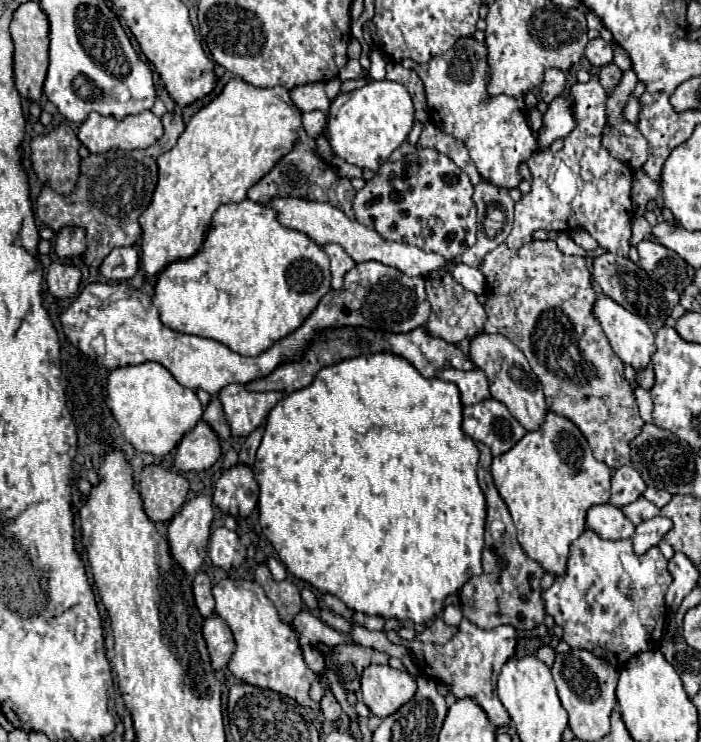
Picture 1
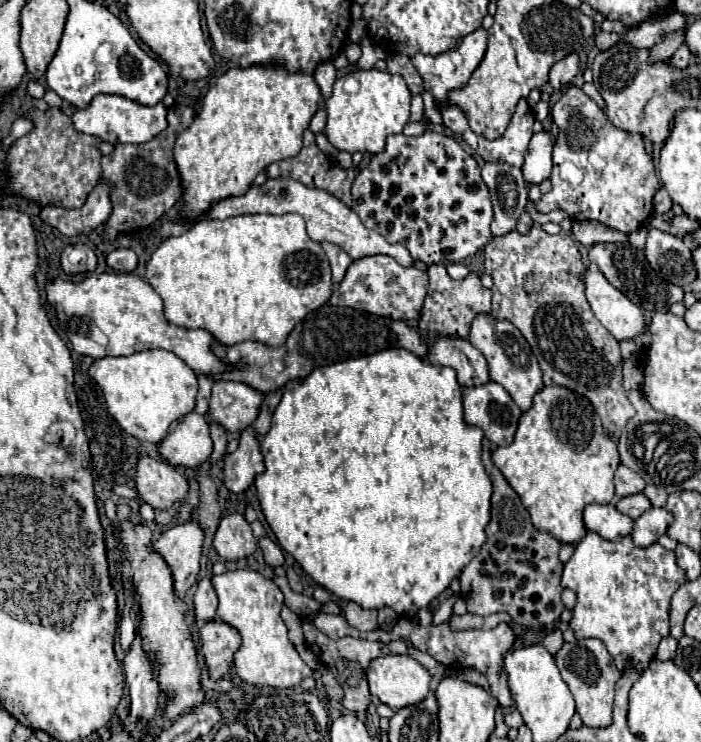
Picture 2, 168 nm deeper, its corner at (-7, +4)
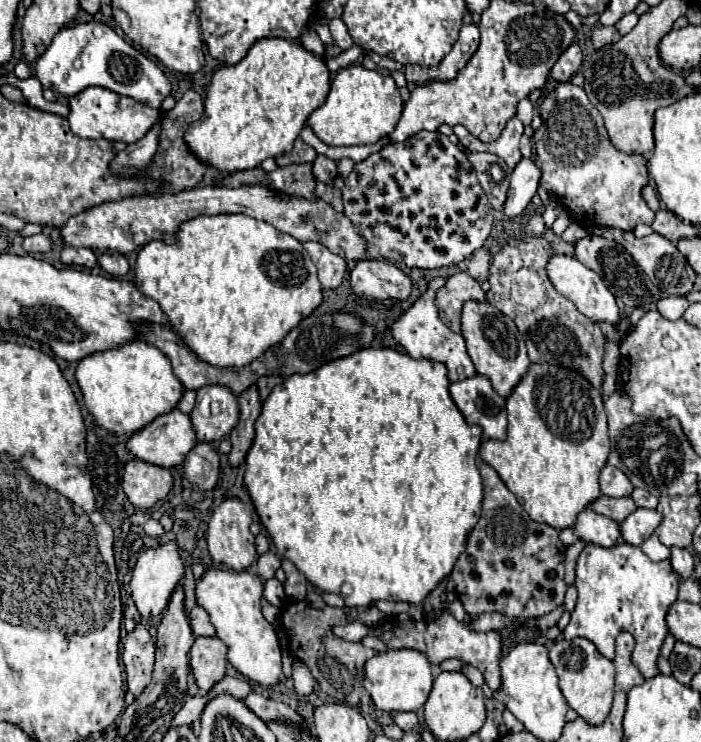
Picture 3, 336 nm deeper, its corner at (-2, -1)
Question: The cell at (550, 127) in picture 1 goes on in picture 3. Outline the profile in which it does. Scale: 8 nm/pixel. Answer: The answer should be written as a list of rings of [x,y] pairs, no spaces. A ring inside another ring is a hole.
[[[522,159],[518,167],[510,173],[510,189],[502,209],[506,219],[514,219],[528,207],[528,203],[538,191],[538,183],[540,183],[538,165],[532,159]]]

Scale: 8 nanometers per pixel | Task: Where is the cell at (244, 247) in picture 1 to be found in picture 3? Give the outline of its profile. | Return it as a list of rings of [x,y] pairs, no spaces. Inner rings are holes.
[[[242,213],[198,215],[180,223],[176,243],[146,243],[136,259],[134,285],[156,299],[168,317],[172,331],[180,335],[186,347],[202,361],[214,367],[244,367],[258,359],[268,347],[280,343],[304,317],[322,303],[322,287],[302,243],[290,235],[278,233],[270,223]]]

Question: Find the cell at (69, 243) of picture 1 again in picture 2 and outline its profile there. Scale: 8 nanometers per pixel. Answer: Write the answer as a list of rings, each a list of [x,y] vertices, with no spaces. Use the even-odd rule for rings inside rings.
[[[101,180],[87,196],[87,202],[81,208],[67,210],[59,206],[45,206],[41,210],[41,220],[71,238],[77,234],[91,234],[97,226],[105,224],[109,214],[111,214],[109,188]]]

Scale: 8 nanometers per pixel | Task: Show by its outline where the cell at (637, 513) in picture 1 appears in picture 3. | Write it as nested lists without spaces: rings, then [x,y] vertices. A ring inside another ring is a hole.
[[[600,495],[596,501],[592,501],[588,505],[588,509],[600,513],[600,515],[606,515],[610,519],[614,519],[616,523],[622,523],[634,509],[634,501],[632,497],[620,497],[620,499],[614,499],[614,497],[606,497],[606,495]]]

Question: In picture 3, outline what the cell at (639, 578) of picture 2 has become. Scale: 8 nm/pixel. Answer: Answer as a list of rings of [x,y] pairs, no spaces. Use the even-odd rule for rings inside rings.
[[[618,541],[618,545],[606,549],[598,545],[586,545],[576,565],[576,589],[578,603],[572,611],[572,619],[564,629],[566,639],[586,637],[596,649],[614,659],[614,639],[620,631],[630,631],[634,635],[634,651],[632,663],[640,669],[640,673],[650,679],[658,673],[658,655],[660,647],[668,635],[666,627],[666,611],[676,601],[678,587],[682,577],[674,573],[670,561],[654,563],[650,561],[640,547],[634,547],[626,541]]]

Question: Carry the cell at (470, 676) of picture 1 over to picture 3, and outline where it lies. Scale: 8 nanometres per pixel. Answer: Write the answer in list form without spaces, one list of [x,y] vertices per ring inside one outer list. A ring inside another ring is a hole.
[[[448,609],[442,611],[442,617],[436,619],[436,621],[400,621],[400,619],[394,619],[390,625],[386,625],[380,635],[378,635],[384,645],[388,649],[416,649],[416,651],[422,651],[430,663],[438,665],[446,659],[462,659],[466,661],[468,665],[474,665],[482,671],[484,679],[486,679],[486,685],[496,691],[500,689],[500,657],[502,657],[502,645],[500,645],[500,635],[496,631],[488,631],[488,633],[476,633],[476,631],[470,631],[466,623],[460,623],[456,621]]]

